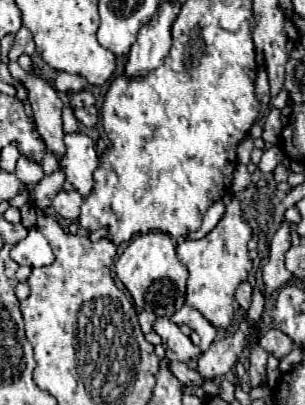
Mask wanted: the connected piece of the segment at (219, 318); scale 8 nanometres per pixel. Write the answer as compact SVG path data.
M231 193L229 203L225 205L225 213L211 233L207 233L199 241L185 239L177 243L177 257L189 271L185 303L201 311L201 315L205 315L205 319L209 319L213 327L223 331L227 331L233 325L233 315L235 315L233 293L239 287L239 283L247 279L251 271L251 259L247 251L249 239L251 239L251 227L243 219L239 199Z

